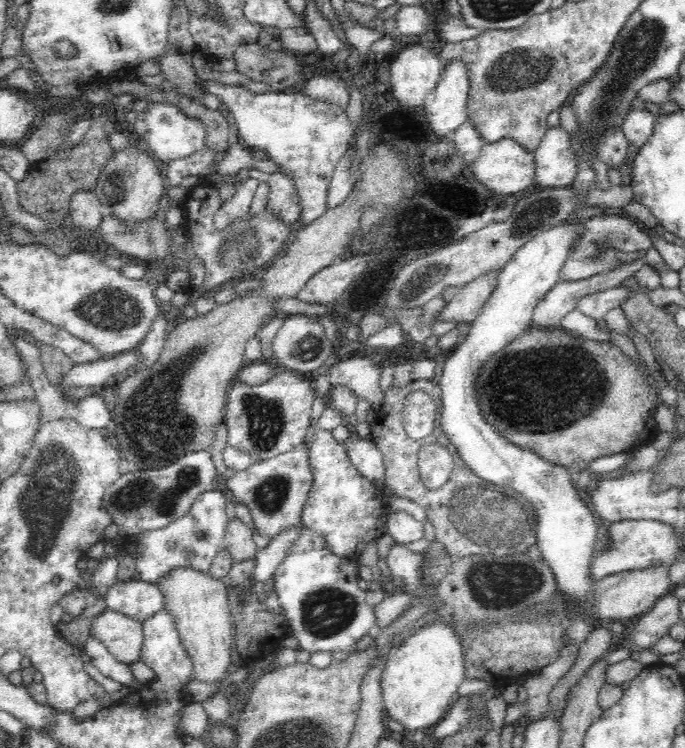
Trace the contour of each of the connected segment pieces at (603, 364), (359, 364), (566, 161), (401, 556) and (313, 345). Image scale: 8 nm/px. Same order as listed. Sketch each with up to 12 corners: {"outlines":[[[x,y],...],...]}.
{"outlines":[[[530,326],[475,374],[483,418],[570,469],[650,445],[610,342]],[[378,355],[329,368],[332,387],[348,387],[380,412],[386,365]],[[545,130],[534,189],[568,188],[577,173],[568,132]],[[396,543],[386,564],[406,592],[421,587],[423,554]],[[284,315],[272,342],[278,366],[308,375],[334,353],[322,324]]]}

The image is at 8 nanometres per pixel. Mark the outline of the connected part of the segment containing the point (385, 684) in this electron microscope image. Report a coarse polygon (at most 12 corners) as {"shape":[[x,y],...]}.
{"shape":[[434,619],[408,635],[379,679],[383,708],[412,732],[450,708],[461,638]]}

